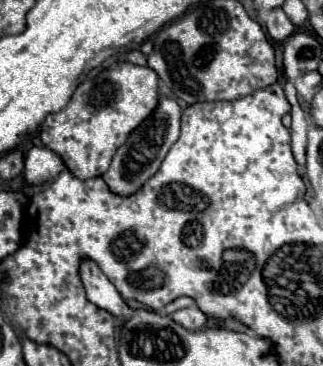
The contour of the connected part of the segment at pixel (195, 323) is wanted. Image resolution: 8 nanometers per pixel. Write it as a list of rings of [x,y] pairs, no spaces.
[[[189,307],[189,309],[179,309],[171,315],[173,321],[177,321],[179,325],[183,325],[185,329],[191,329],[191,331],[197,331],[205,325],[207,321],[207,315],[199,309],[199,307]]]

